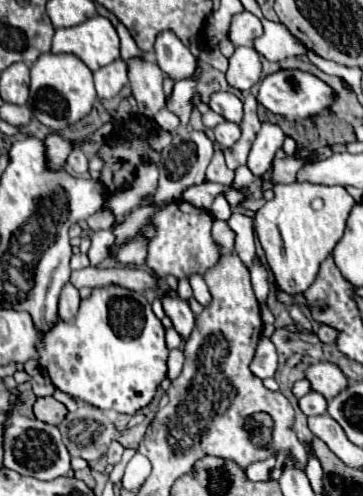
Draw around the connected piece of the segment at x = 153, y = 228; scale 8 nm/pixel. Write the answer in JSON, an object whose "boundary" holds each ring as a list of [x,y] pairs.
{"boundary":[[[184,200],[158,208],[150,216],[150,222],[140,230],[140,236],[148,240],[146,264],[162,278],[166,278],[168,274],[176,278],[190,278],[192,274],[204,276],[204,272],[212,268],[220,258],[218,248],[210,236],[210,228],[212,228],[210,212],[198,210],[196,206]]]}

